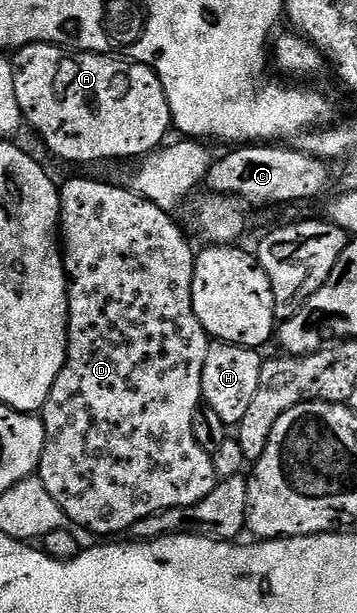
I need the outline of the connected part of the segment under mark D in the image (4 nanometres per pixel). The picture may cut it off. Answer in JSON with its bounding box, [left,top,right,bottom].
[36,179,219,537]

